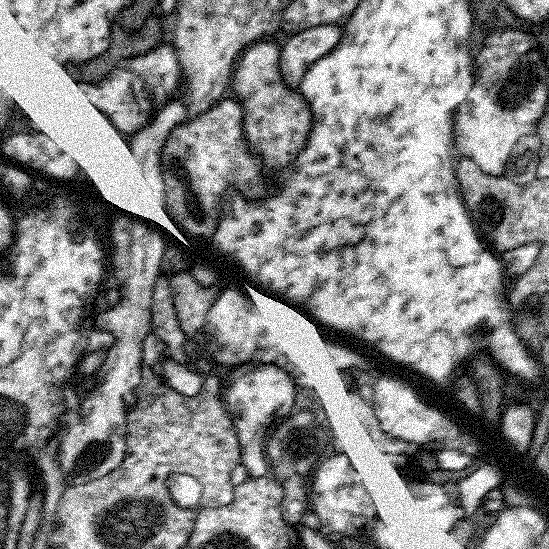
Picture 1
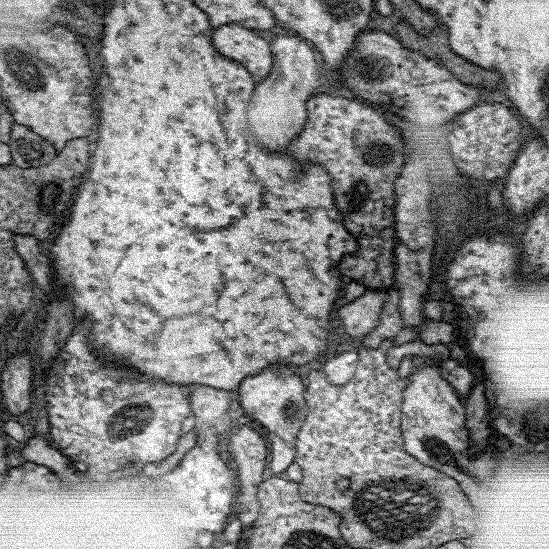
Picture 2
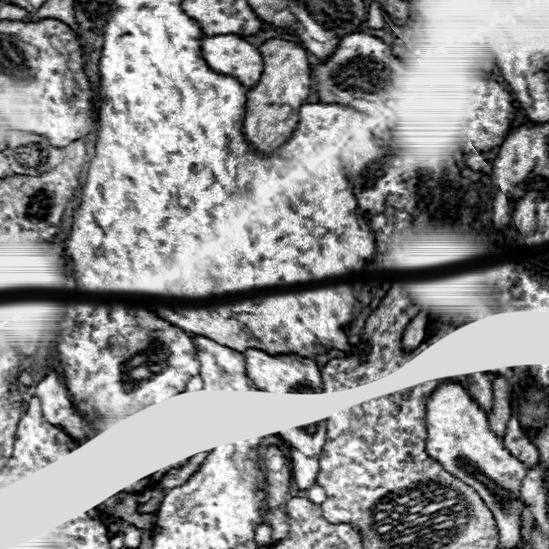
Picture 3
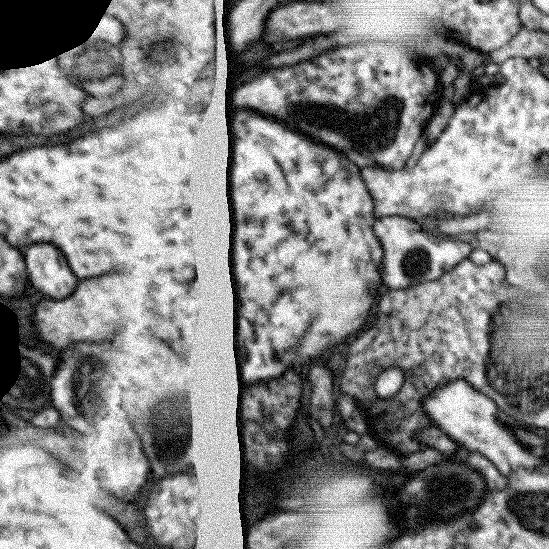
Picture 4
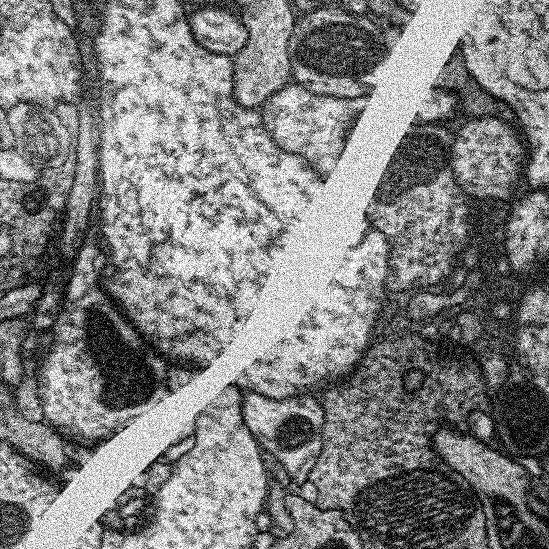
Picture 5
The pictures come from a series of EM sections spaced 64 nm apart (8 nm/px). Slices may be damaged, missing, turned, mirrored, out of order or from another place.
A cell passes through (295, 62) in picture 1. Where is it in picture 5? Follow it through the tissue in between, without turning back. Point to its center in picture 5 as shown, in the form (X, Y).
(218, 31)

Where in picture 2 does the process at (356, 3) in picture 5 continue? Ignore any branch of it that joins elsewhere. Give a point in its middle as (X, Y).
(382, 2)

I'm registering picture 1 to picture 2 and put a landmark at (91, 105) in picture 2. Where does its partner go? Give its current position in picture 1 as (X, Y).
(453, 115)

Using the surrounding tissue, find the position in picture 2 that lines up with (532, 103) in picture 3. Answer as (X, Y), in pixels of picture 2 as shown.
(537, 130)

